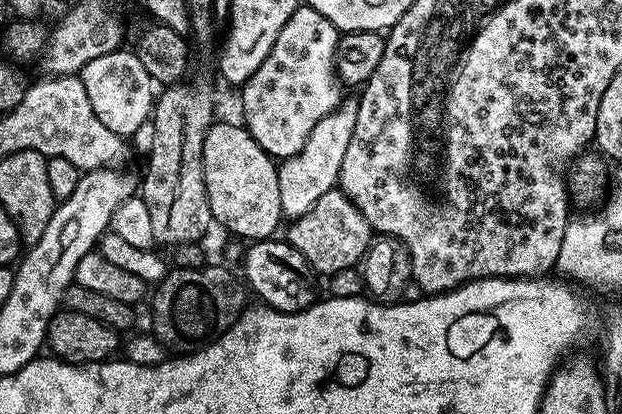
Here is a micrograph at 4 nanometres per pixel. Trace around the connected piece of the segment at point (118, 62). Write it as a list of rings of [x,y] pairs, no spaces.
[[[120,49],[105,53],[105,57],[93,57],[93,61],[83,67],[78,77],[85,85],[85,93],[89,93],[89,105],[93,105],[97,121],[101,121],[105,129],[120,137],[128,137],[137,134],[143,126],[148,126],[157,95],[155,91],[151,92],[151,74],[145,65],[141,65],[134,50]]]

